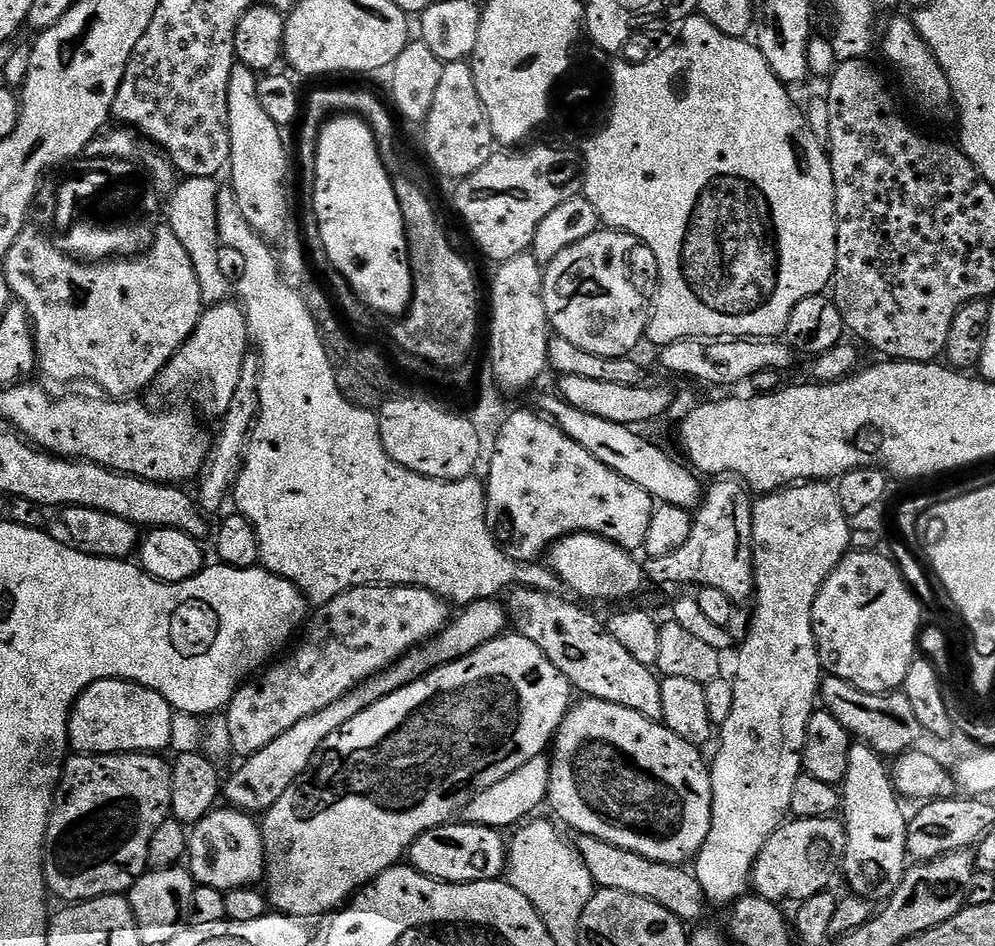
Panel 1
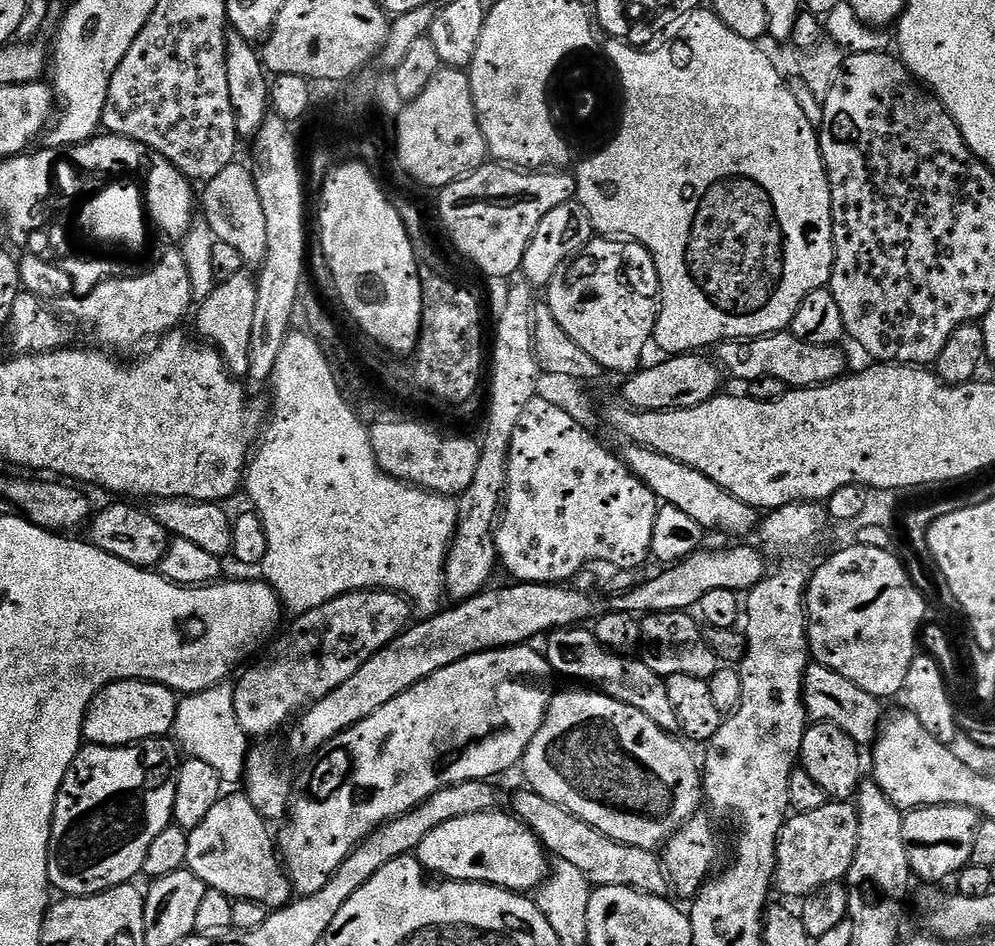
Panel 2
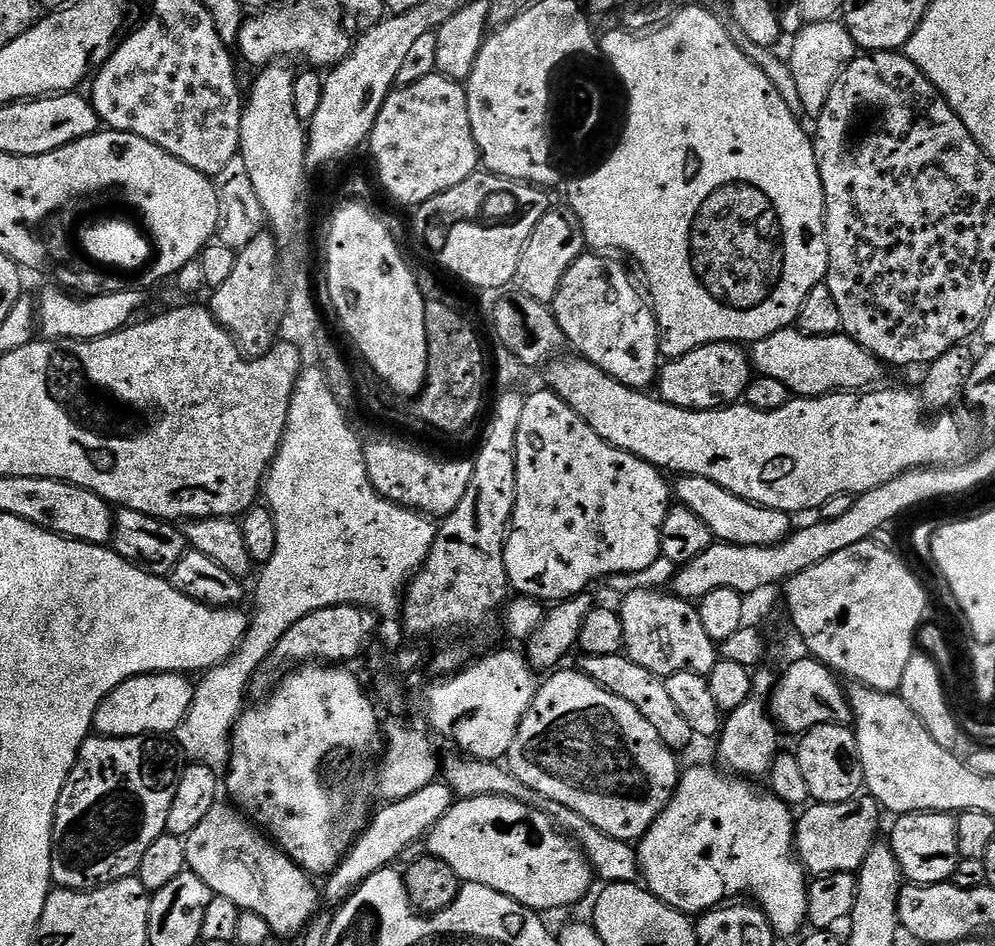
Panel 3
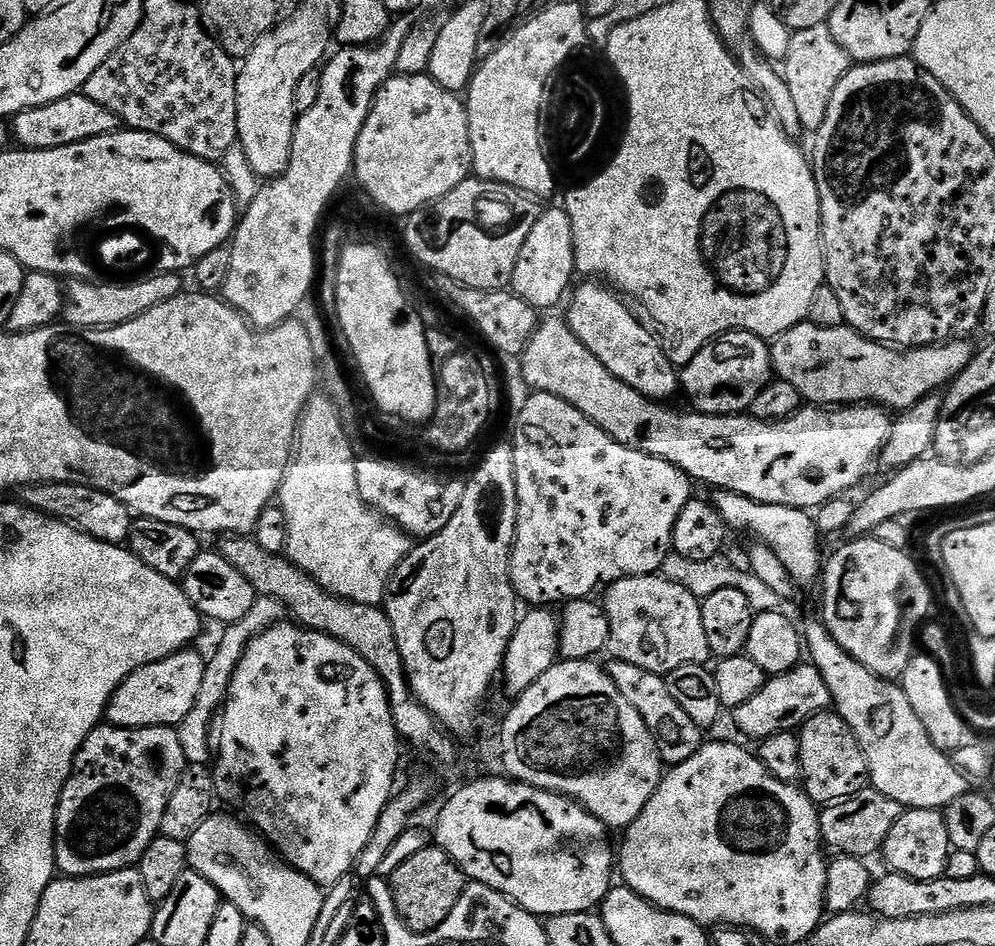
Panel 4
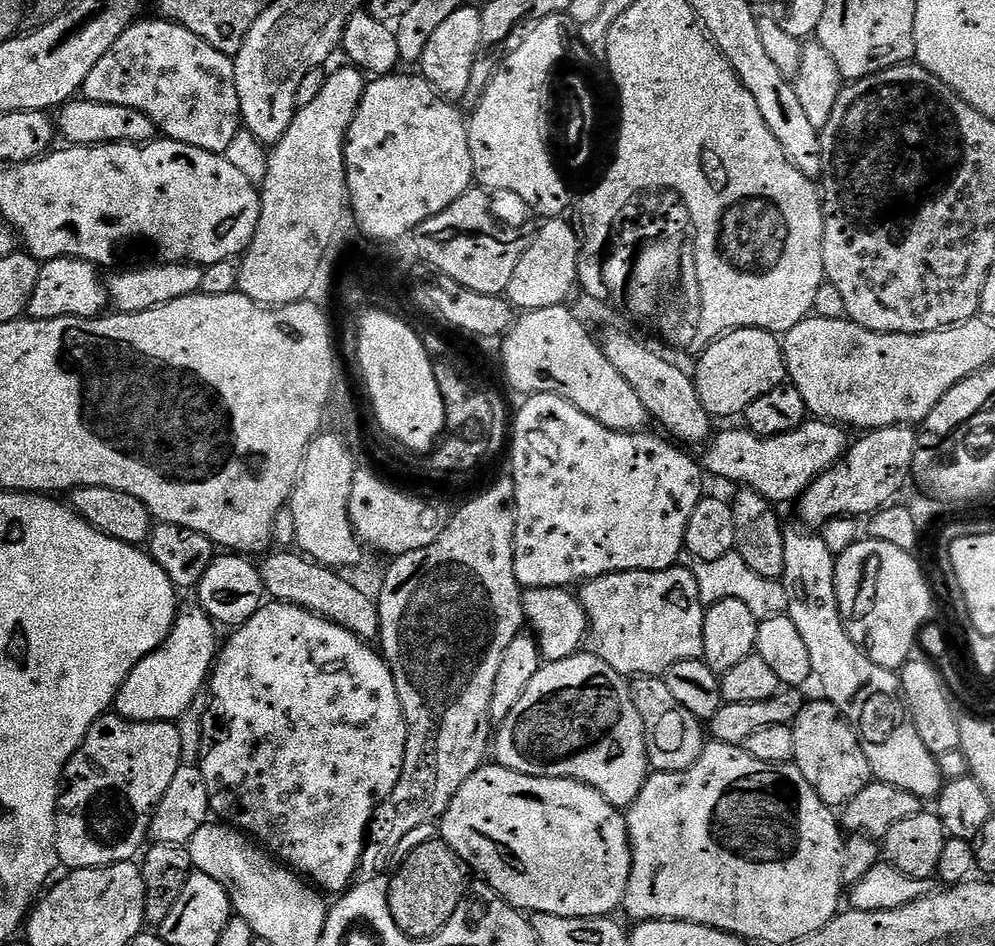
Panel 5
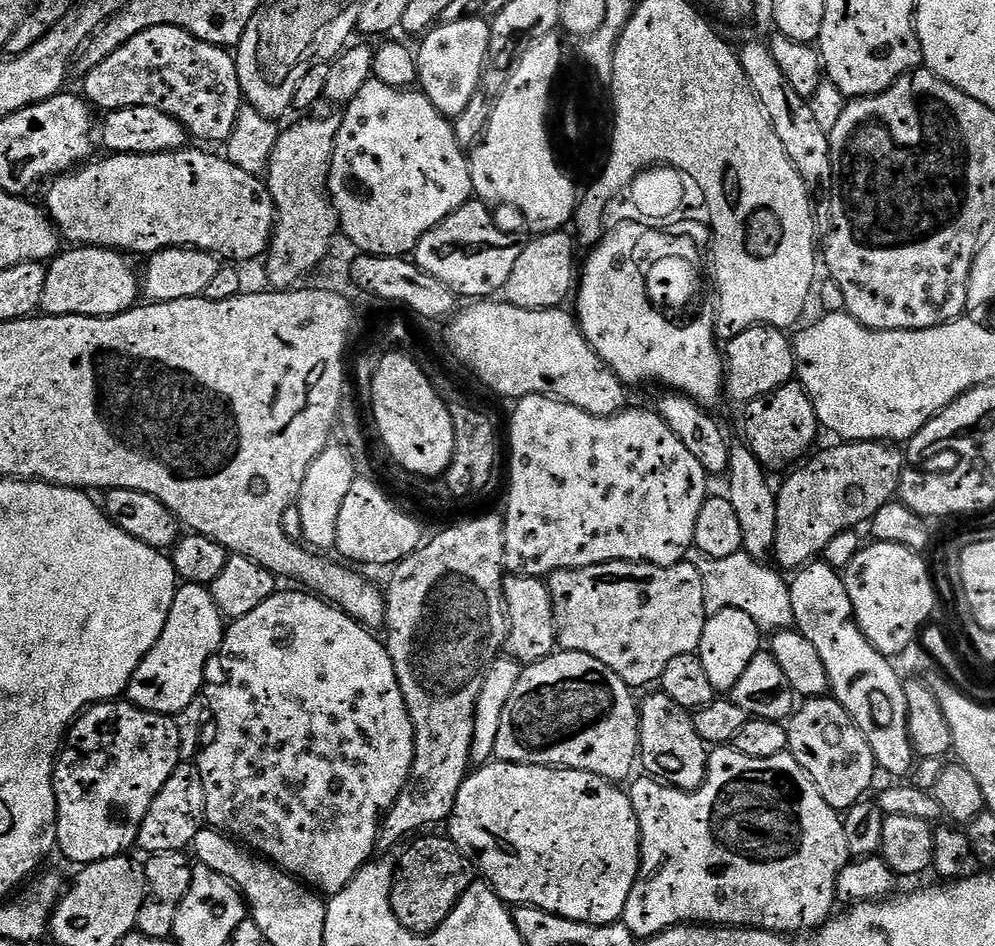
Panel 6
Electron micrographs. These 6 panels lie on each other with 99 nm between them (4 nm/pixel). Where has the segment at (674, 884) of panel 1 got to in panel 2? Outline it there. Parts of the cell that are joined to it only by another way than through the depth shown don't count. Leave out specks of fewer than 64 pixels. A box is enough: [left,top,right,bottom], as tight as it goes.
[511,786,669,896]

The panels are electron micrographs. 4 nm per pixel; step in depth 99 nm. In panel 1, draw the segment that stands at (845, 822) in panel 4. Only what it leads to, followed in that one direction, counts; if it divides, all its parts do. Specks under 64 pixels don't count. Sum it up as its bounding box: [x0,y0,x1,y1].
[755,816,847,904]

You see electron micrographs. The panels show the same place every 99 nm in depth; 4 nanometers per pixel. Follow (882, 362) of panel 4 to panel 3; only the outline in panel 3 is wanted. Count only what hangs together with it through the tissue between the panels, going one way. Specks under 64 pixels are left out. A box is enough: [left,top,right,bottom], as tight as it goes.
[750,327,882,397]

